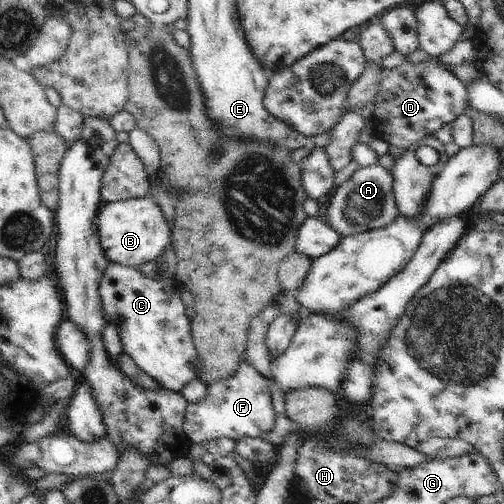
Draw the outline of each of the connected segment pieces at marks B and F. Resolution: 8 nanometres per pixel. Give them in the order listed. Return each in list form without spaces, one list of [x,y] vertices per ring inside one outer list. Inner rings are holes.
[[[150,196],[102,203],[98,210],[98,234],[100,246],[109,262],[127,267],[144,266],[164,254],[173,242],[170,224],[160,206]]]
[[[242,358],[230,378],[208,386],[208,392],[200,402],[188,405],[184,417],[184,434],[194,444],[203,444],[224,436],[235,440],[244,436],[264,438],[274,428],[277,416],[268,385],[267,378],[250,366],[246,358]]]

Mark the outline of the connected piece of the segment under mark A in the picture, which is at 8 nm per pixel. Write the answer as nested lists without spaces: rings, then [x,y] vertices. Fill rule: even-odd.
[[[380,165],[361,167],[350,179],[332,192],[333,197],[328,206],[328,226],[340,234],[340,238],[362,234],[369,230],[386,228],[398,218],[393,192],[393,174]]]

